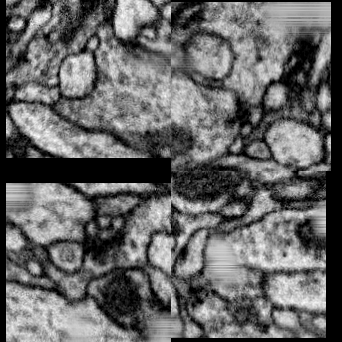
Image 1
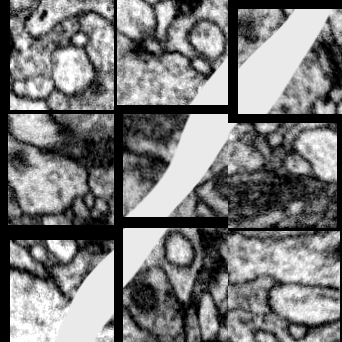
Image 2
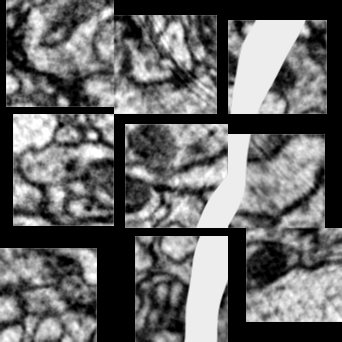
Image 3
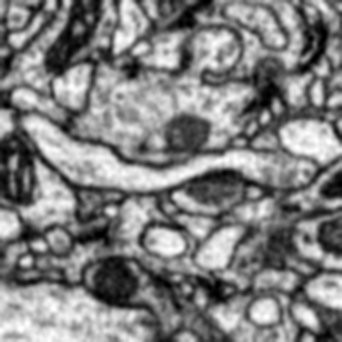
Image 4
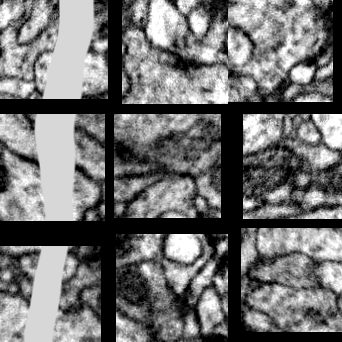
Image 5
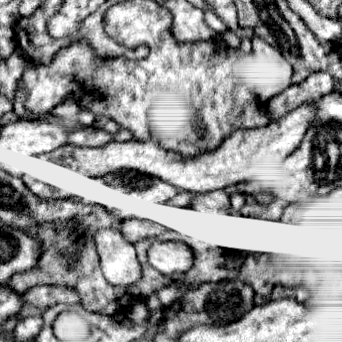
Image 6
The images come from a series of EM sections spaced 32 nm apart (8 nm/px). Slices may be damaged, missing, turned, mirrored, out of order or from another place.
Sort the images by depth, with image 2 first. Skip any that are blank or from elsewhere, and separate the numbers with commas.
2, 5, 1, 3, 4, 6

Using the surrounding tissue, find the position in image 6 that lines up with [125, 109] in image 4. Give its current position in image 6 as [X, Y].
[218, 90]

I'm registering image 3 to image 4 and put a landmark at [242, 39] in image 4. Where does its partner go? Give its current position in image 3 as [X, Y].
[93, 31]

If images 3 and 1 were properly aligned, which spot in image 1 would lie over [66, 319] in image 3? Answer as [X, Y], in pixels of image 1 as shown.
[225, 305]

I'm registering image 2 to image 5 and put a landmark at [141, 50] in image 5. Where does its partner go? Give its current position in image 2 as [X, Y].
[105, 39]

